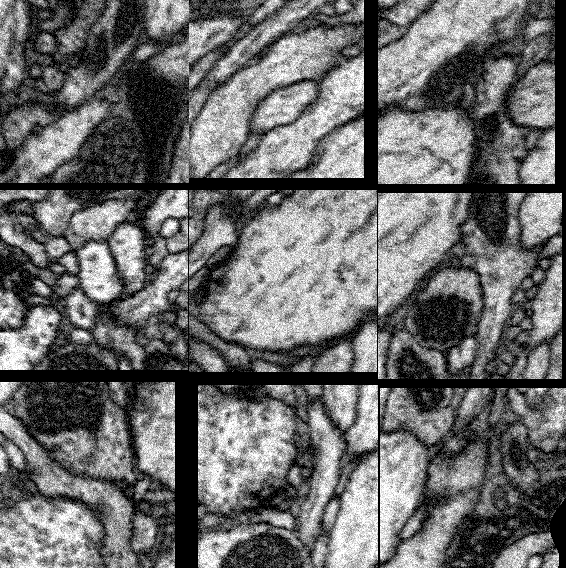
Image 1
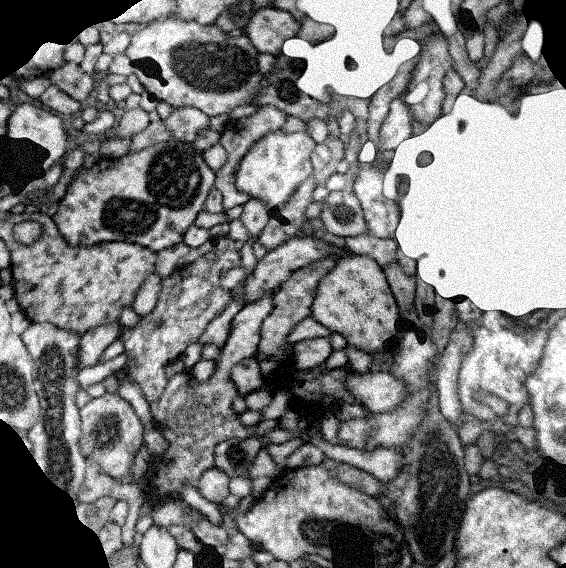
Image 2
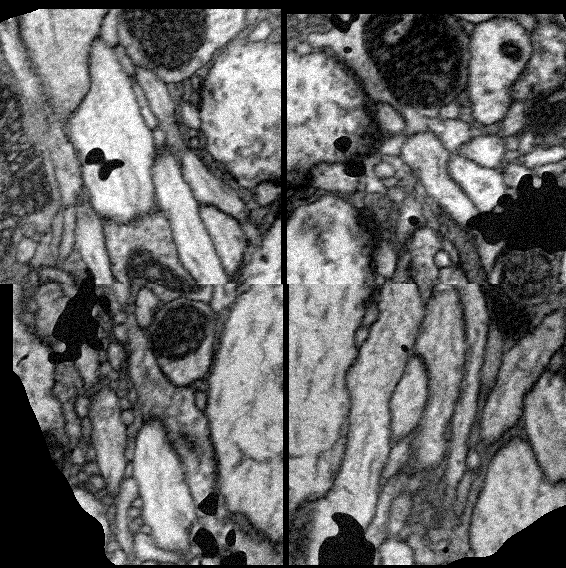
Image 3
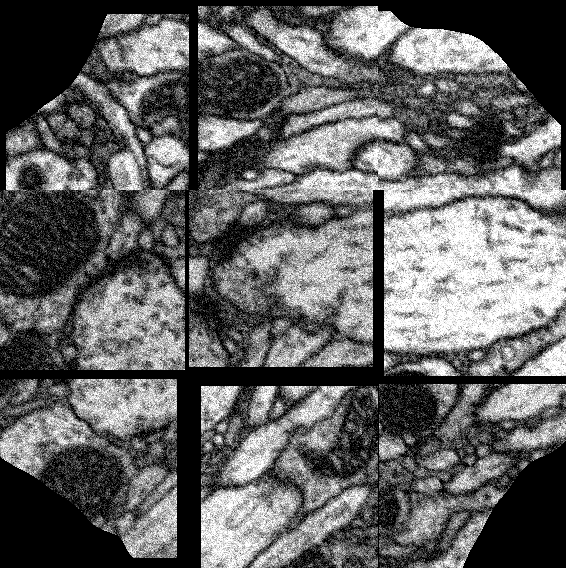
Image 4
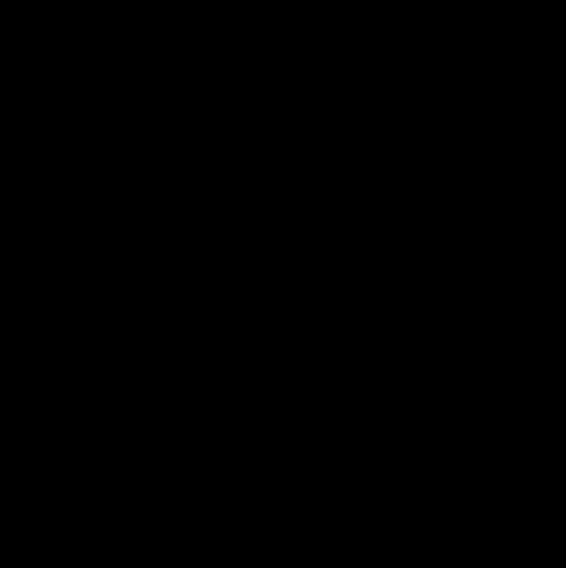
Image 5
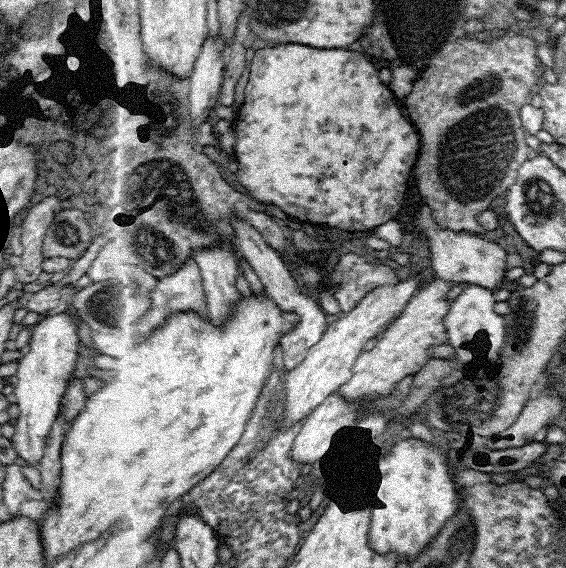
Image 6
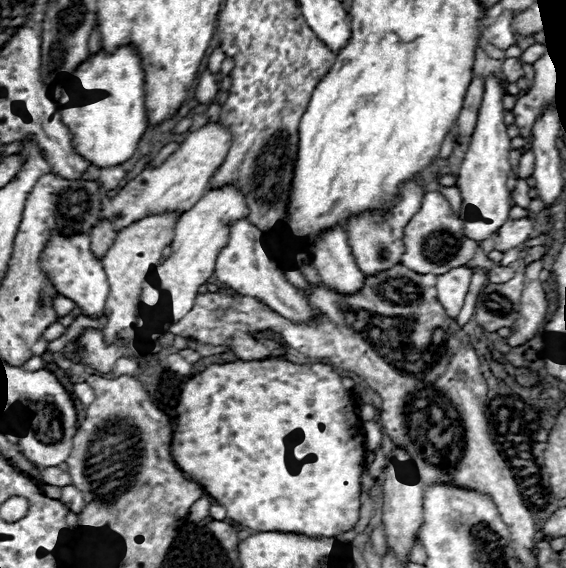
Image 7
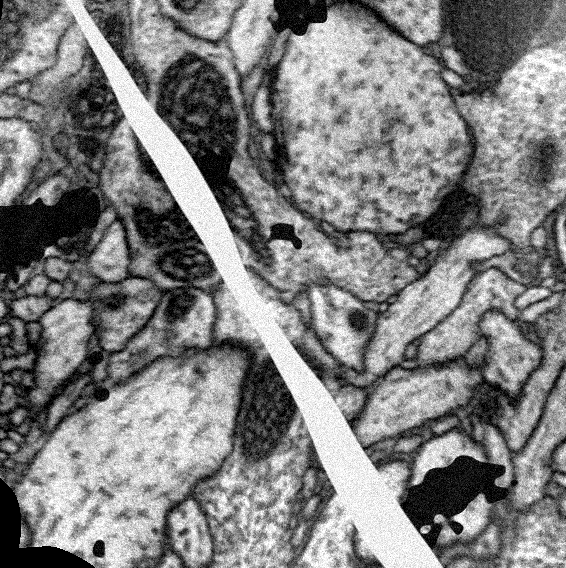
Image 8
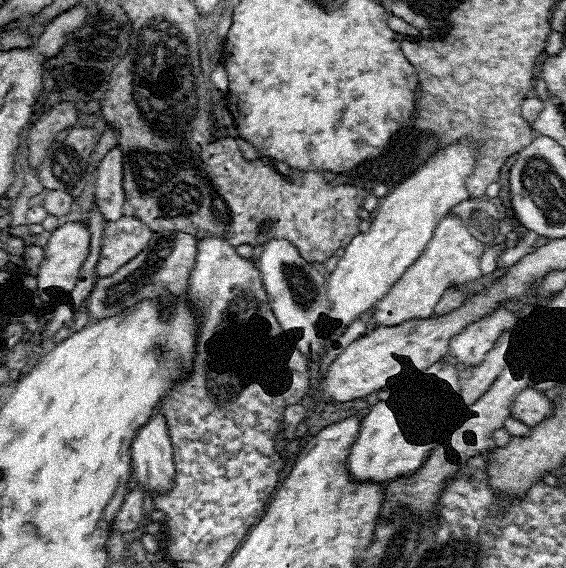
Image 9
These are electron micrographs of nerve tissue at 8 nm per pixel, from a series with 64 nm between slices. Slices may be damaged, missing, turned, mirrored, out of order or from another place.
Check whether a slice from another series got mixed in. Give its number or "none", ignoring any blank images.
2

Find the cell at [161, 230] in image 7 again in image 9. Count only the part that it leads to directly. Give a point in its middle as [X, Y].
[452, 255]

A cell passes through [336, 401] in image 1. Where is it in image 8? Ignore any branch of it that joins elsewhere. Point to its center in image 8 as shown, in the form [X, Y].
[250, 509]

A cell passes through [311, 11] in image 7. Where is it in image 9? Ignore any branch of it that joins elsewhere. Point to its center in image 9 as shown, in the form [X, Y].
[152, 454]

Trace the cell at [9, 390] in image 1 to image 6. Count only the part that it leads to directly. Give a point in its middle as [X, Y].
[541, 205]

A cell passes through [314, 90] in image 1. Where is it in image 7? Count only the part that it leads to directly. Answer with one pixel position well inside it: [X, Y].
[176, 184]

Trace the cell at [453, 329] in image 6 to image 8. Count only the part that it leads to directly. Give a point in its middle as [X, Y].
[510, 357]

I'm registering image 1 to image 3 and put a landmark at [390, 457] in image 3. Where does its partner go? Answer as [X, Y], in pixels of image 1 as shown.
[323, 76]

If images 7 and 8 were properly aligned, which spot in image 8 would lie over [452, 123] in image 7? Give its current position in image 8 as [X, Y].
[75, 411]

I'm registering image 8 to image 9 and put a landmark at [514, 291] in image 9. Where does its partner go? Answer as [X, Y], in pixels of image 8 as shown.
[549, 333]

